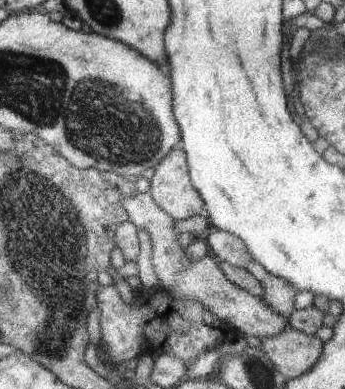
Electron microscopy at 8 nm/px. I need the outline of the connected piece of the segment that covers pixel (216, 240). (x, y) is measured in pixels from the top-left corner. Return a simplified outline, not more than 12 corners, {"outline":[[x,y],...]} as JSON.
{"outline":[[225,230],[205,242],[217,261],[243,269],[252,261],[243,240]]}

